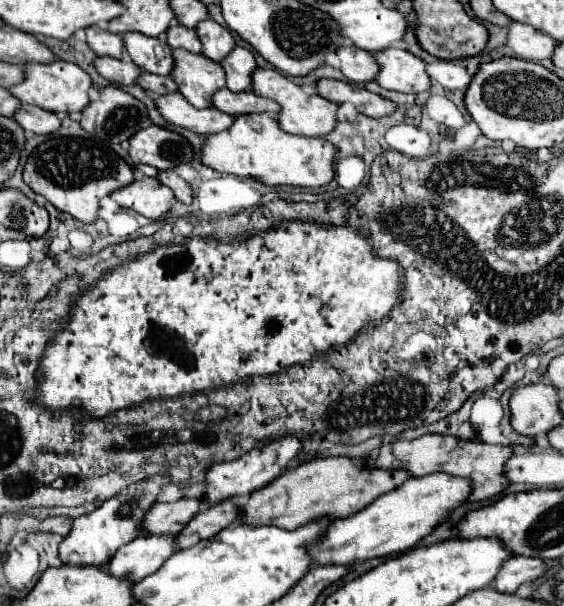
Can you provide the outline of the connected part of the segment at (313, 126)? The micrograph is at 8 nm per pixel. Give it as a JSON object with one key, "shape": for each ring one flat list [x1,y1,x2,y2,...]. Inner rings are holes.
{"shape":[[258,68,254,74,252,74,252,90,258,94,258,96,264,96,264,98,272,98,276,100,280,106,282,106,282,112,280,112,280,126,282,130,286,130,288,134,298,134,298,136,308,136,308,138,322,138,326,134,330,134,338,120,336,120,336,114,338,114,338,108,340,104,336,102,330,102,318,94,308,94,306,90,302,90,302,86,294,84,288,76,280,74,278,70,262,70]]}

